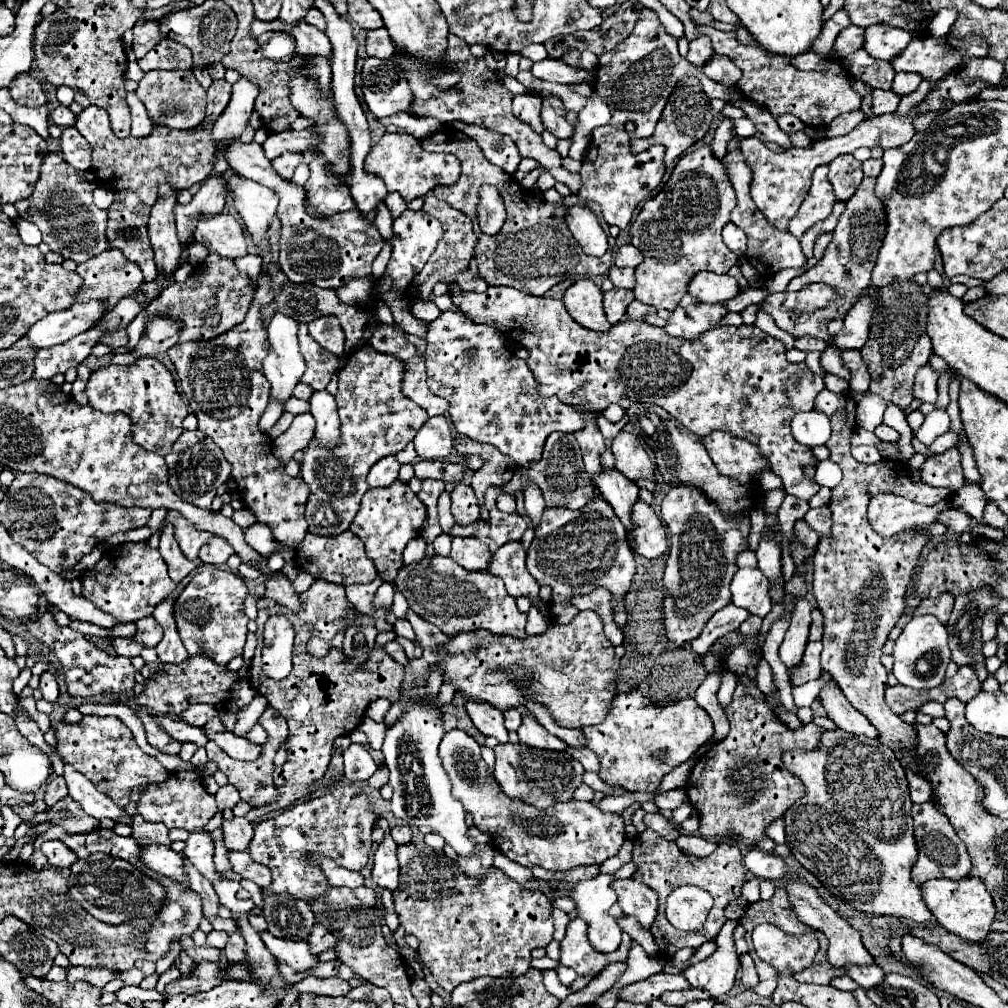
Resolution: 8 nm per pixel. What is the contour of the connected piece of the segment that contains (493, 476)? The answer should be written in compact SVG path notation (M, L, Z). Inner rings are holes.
M457 434L455 436L455 450L461 454L461 456L479 456L483 460L483 466L479 470L473 472L473 478L471 478L471 488L475 490L475 496L477 496L477 502L479 502L479 508L481 508L481 520L489 520L489 512L487 508L481 504L481 496L483 496L483 490L489 486L489 484L495 484L495 486L501 486L505 482L511 480L513 472L517 470L517 464L511 460L511 456L505 456L503 452L499 452L495 446L491 444L481 444L481 442L475 442L467 436L461 436Z

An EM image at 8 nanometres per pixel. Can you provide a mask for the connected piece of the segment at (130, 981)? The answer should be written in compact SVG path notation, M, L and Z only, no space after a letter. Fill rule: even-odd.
M134 967L131 970L120 973L119 978L124 981L127 986L138 986L145 976L139 969Z

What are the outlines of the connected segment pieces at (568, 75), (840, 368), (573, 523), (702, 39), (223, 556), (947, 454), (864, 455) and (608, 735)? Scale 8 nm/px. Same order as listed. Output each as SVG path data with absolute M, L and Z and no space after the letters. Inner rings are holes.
M545 58L541 62L535 62L533 68L531 68L531 72L533 72L535 78L559 82L559 84L587 82L587 76L589 76L587 70L583 70L583 68L571 68L563 60L553 60L553 58Z
M829 346L829 348L821 354L821 366L823 366L823 370L825 370L827 374L835 374L835 376L839 376L839 378L845 378L847 382L851 380L849 368L845 368L839 352L837 352L833 346Z
M601 494L579 510L545 508L533 544L527 552L527 570L539 584L553 588L553 604L549 604L551 622L567 624L577 614L577 608L569 604L569 596L589 594L593 588L603 586L611 588L615 596L615 620L621 628L625 626L627 616L623 596L635 574L635 558L627 542L625 526Z
M699 34L695 40L689 42L689 54L687 60L695 66L705 64L705 60L709 60L709 56L713 56L713 48L711 48L711 40L705 34Z
M217 536L209 538L209 542L203 544L199 550L199 558L205 564L223 564L223 562L227 562L227 558L231 554L233 554L233 548L229 548L227 540L217 538Z
M951 448L951 450L945 450L943 454L927 458L925 464L921 466L921 478L929 486L939 486L949 490L961 488L965 478L959 462L959 452Z
M857 446L851 448L851 454L855 460L881 460L881 454L877 452L875 446Z
M635 688L617 694L605 720L595 726L585 726L583 734L587 738L587 748L593 750L601 762L599 776L603 782L633 792L655 792L665 774L689 760L711 740L713 722L693 698L685 698L671 706L655 706Z

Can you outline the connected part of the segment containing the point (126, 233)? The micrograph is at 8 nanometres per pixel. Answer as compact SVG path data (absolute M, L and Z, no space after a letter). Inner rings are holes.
M121 192L121 196L117 196L115 202L109 206L107 214L109 214L109 220L107 220L109 248L117 248L131 262L137 262L143 276L145 276L145 282L153 282L157 278L157 268L155 268L155 262L153 262L153 250L151 250L151 242L149 242L149 236L147 236L149 206L145 206L137 196L133 196L133 192Z

